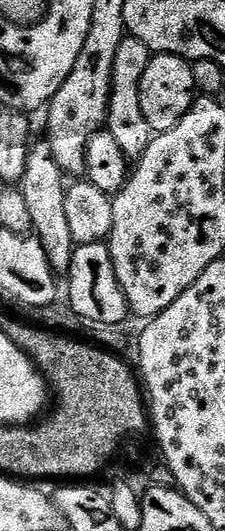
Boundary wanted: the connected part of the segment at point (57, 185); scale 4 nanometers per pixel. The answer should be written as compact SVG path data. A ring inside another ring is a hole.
M46 139L38 141L33 142L29 148L26 171L18 188L23 193L30 212L33 234L41 243L53 272L56 275L66 275L75 249L65 210L68 188L66 182L64 183L66 177L58 167L57 161L53 159L51 142Z

